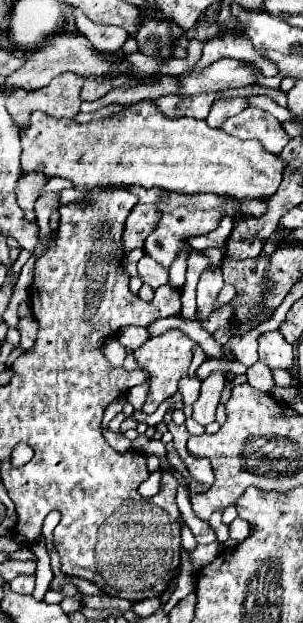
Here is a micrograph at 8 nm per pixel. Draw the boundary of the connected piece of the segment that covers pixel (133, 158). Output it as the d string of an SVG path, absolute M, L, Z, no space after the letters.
M140 101L126 105L120 113L104 119L94 119L90 123L76 123L72 119L56 119L44 111L34 111L30 115L30 125L20 129L22 141L22 155L20 165L22 173L36 171L38 167L44 169L46 177L64 177L72 181L72 185L88 193L94 187L122 187L122 185L144 185L144 187L158 187L166 191L176 191L182 195L196 195L196 193L216 193L216 195L230 195L232 199L264 199L272 195L280 181L284 163L264 151L256 139L236 139L222 129L212 129L206 125L204 119L194 117L180 117L180 119L166 119L154 105L154 101Z

